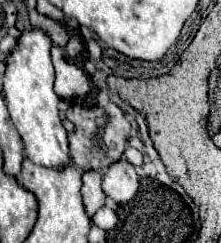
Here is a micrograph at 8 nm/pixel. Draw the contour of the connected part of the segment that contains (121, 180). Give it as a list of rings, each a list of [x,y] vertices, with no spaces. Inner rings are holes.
[[[127,159],[115,161],[103,175],[103,191],[117,203],[129,203],[139,189],[135,167]]]

